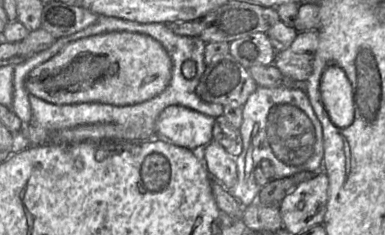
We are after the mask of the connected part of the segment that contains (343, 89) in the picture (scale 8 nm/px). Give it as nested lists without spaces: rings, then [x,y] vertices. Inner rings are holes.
[[[329,66],[320,81],[322,102],[334,125],[346,128],[354,119],[352,86],[344,70]]]

